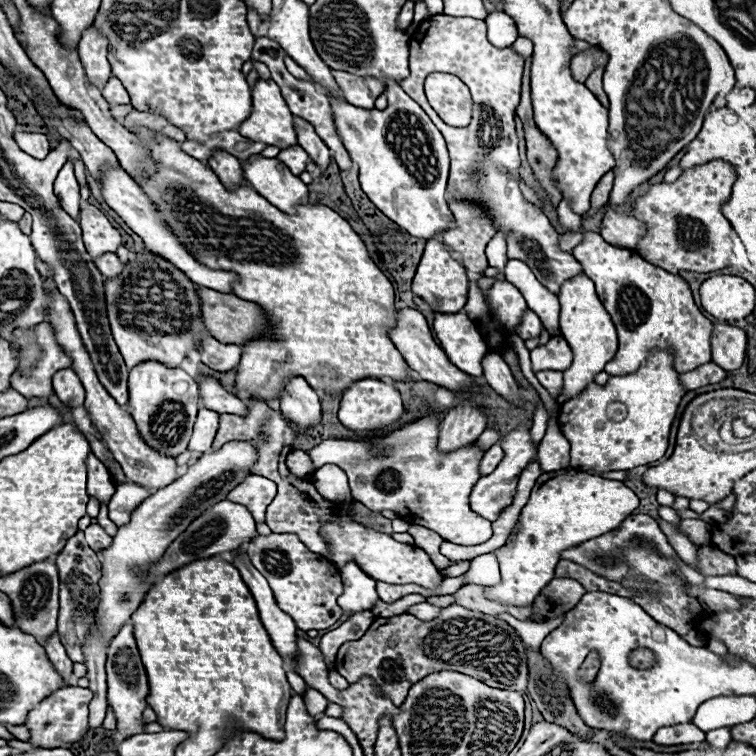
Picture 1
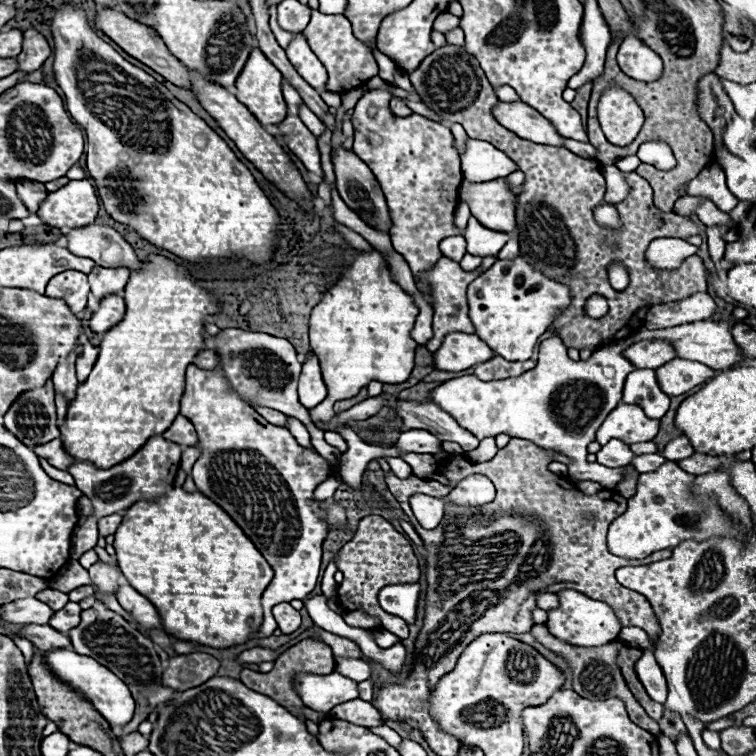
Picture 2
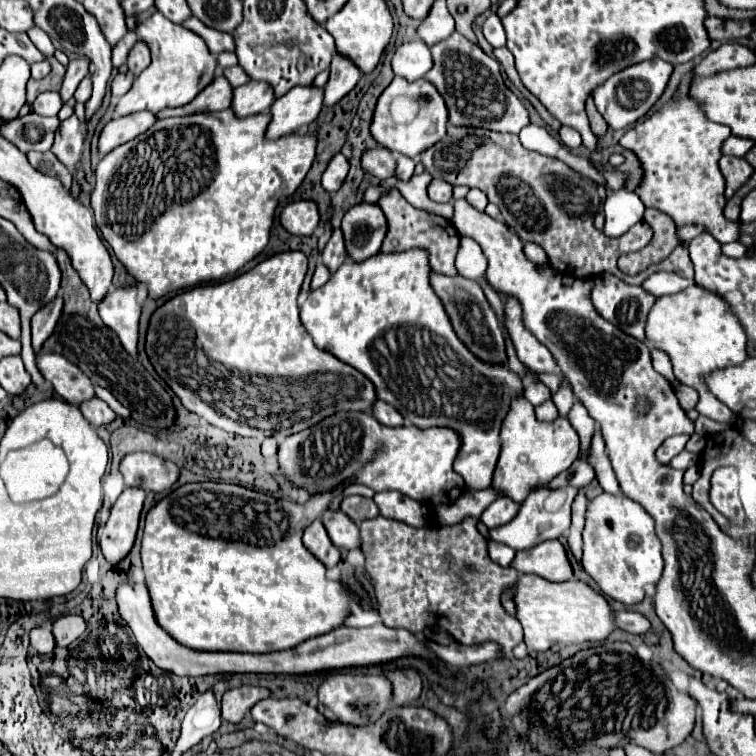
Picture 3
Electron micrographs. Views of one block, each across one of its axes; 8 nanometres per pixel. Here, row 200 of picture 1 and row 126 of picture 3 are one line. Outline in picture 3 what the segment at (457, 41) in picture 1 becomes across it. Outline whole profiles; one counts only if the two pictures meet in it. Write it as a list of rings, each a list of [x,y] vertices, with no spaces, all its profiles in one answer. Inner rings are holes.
[[[454,32],[450,38],[432,46],[432,56],[434,66],[424,78],[430,80],[442,94],[452,124],[512,134],[518,134],[524,126],[530,124],[528,110],[518,100],[518,96],[504,84],[500,64],[492,56],[488,56],[480,46]]]

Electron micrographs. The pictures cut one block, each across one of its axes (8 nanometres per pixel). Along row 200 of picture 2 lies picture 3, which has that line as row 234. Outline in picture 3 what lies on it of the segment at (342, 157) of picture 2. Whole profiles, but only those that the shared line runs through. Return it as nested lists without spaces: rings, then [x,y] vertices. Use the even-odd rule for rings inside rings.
[[[360,202],[352,206],[342,220],[346,250],[352,260],[366,260],[380,252],[388,222],[378,204]]]

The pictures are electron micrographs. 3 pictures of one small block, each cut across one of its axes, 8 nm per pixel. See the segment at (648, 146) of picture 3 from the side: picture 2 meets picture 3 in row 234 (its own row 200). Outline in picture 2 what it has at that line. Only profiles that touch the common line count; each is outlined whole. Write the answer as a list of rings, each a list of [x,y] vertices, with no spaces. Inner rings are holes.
[[[710,162],[690,184],[686,184],[684,192],[688,196],[708,196],[722,212],[730,212],[738,206],[738,198],[726,186],[726,174],[718,162]]]

